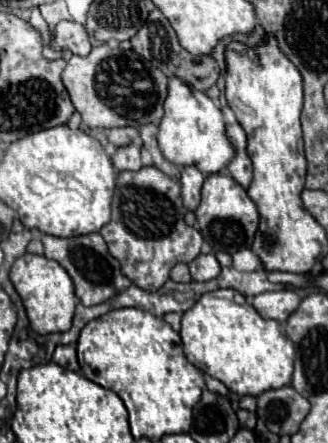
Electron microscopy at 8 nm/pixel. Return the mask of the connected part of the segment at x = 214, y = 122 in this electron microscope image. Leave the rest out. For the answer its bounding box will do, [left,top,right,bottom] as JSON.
[159,78,235,176]

